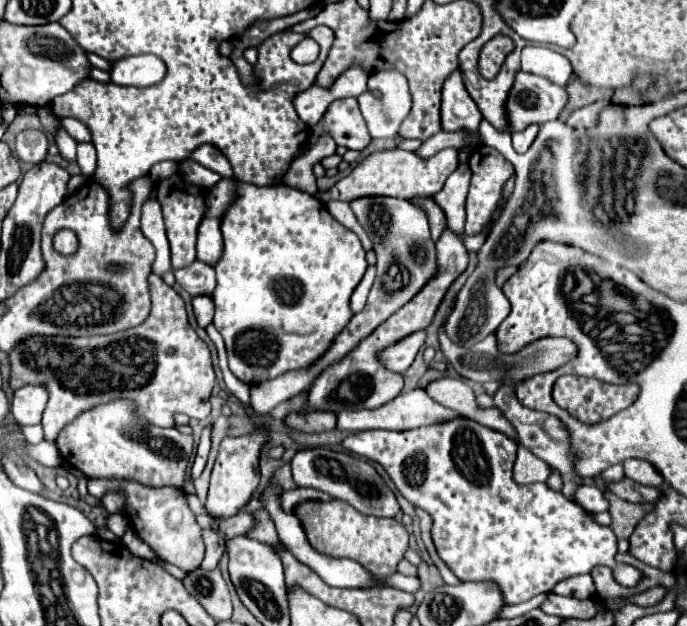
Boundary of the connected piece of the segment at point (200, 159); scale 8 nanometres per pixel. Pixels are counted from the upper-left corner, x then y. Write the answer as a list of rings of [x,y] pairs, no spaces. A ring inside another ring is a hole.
[[[200,145],[192,155],[190,161],[196,161],[216,173],[222,173],[222,177],[232,177],[232,169],[230,163],[226,161],[226,157],[220,153],[218,147],[214,145]]]

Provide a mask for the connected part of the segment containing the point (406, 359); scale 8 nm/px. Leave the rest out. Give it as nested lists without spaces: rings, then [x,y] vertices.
[[[418,331],[398,341],[398,345],[390,345],[390,349],[382,349],[382,365],[394,373],[404,373],[412,365],[418,349],[422,347],[424,337],[426,333]]]

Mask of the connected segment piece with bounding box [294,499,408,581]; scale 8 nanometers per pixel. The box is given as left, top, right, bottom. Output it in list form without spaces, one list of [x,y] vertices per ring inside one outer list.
[[[306,501],[296,505],[294,515],[300,519],[310,545],[318,553],[326,553],[328,557],[346,557],[358,561],[366,567],[378,581],[396,573],[398,563],[402,561],[402,553],[408,547],[408,531],[396,519],[382,517],[364,517],[358,509],[348,505],[346,501]]]

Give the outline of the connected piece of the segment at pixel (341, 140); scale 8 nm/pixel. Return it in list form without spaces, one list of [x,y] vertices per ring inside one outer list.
[[[336,99],[330,103],[322,119],[310,127],[308,141],[314,143],[322,133],[334,137],[336,145],[362,151],[370,143],[370,135],[356,99]]]

